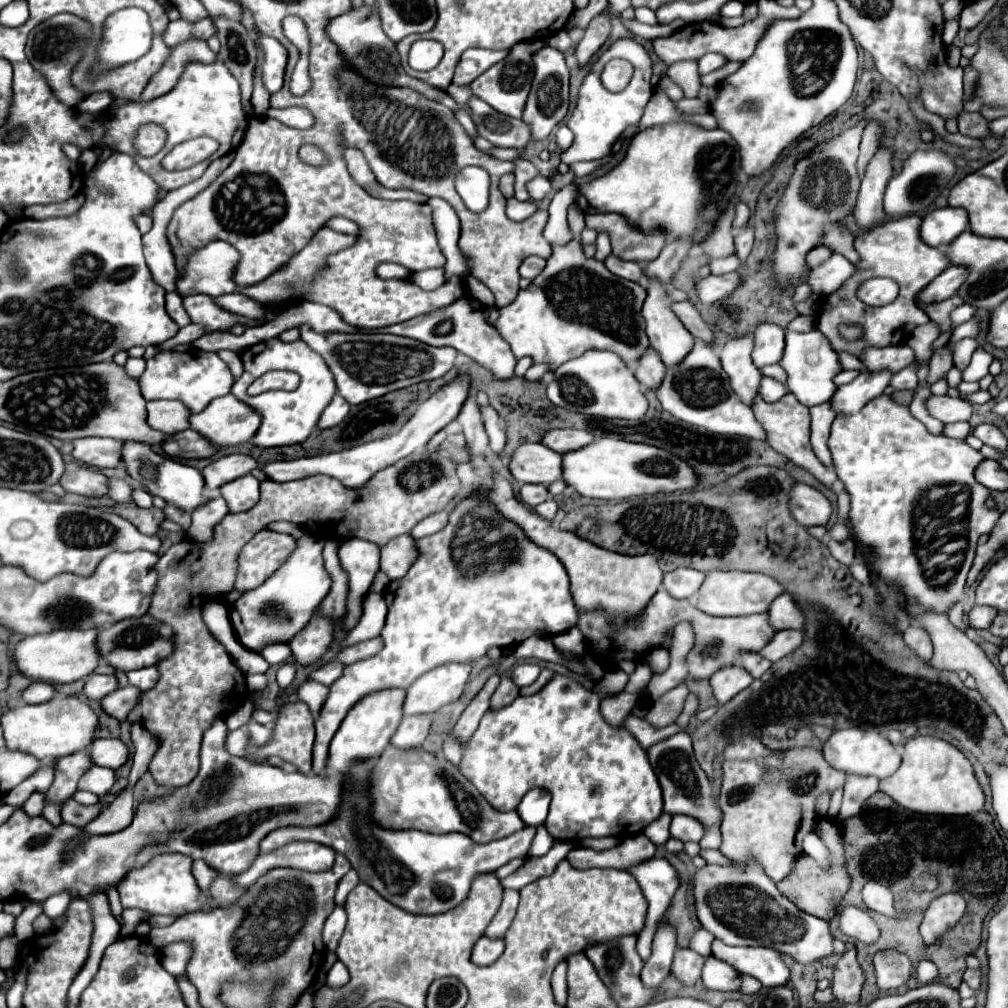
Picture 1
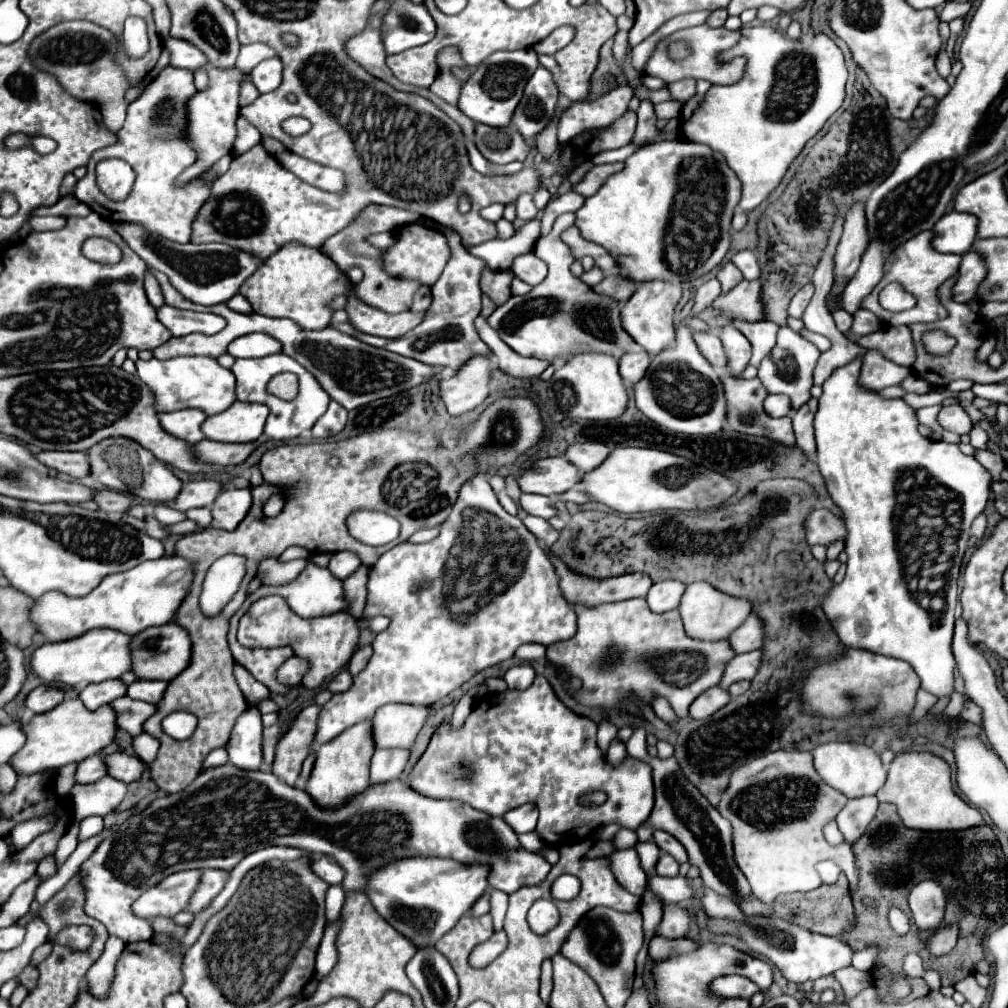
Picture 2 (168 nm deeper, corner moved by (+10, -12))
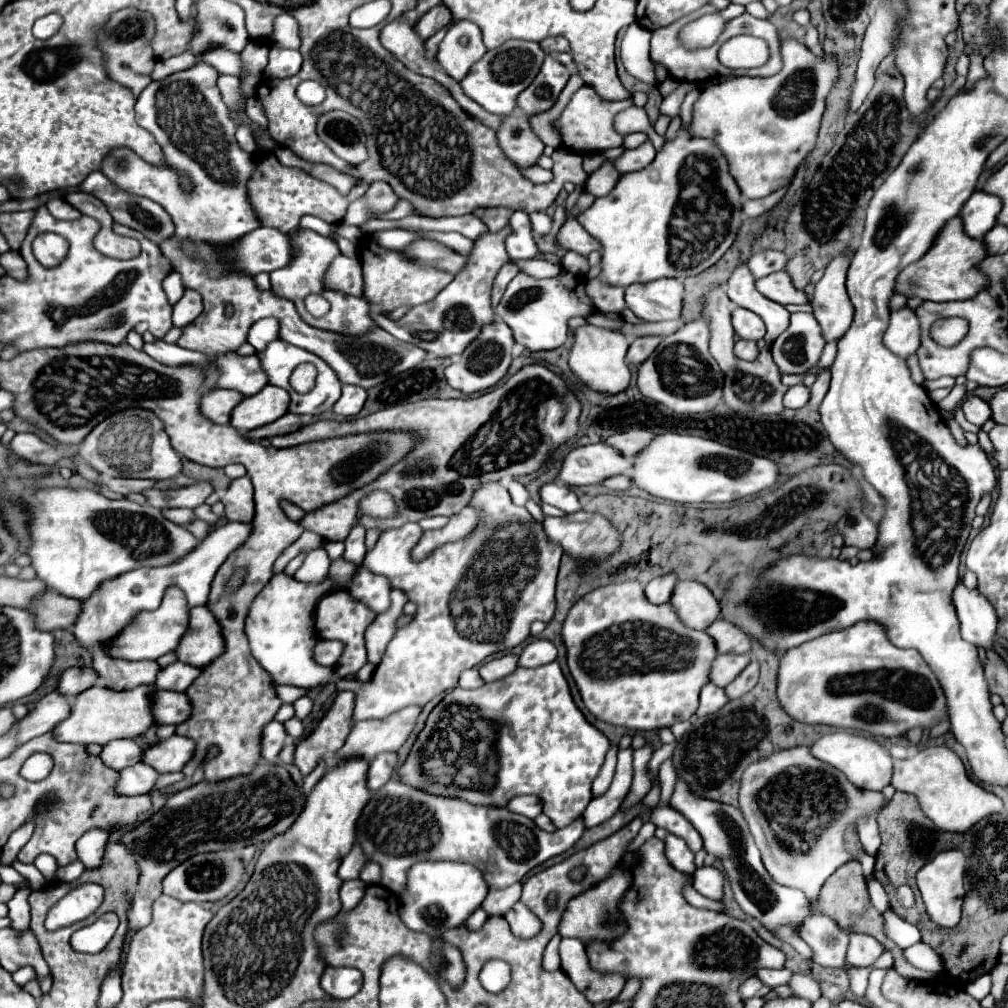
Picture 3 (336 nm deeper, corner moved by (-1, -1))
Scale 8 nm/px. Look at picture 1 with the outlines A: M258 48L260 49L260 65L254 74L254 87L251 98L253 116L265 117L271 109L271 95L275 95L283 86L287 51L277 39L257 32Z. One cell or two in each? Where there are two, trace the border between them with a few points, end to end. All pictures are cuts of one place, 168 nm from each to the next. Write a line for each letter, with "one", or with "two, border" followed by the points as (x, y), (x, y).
A: two, border (258, 71), (262, 84), (270, 96)

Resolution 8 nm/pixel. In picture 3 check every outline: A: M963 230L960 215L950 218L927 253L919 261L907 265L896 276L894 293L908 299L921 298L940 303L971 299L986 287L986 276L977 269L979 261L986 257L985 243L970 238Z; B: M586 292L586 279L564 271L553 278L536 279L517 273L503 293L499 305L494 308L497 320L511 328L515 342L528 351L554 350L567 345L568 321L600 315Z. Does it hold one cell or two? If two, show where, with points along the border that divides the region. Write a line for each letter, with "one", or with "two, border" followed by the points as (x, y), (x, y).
A: one
B: one

